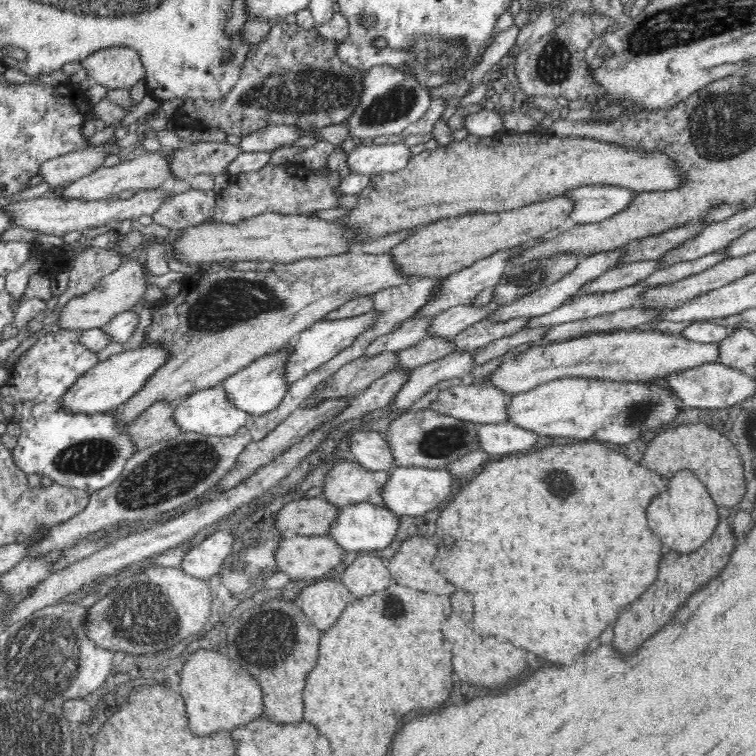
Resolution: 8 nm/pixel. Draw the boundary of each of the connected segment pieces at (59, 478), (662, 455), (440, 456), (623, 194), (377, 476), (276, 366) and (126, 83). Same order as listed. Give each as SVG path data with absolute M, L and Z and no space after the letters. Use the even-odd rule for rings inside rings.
M63 330L47 331L34 342L34 345L26 350L14 362L9 369L9 377L5 392L14 399L13 420L21 428L21 434L17 438L17 445L11 450L14 463L24 474L39 474L48 476L56 484L66 488L78 488L85 491L97 491L112 484L122 472L126 461L136 452L136 447L129 439L128 426L119 424L113 417L113 411L98 412L98 414L80 414L79 412L66 412L63 410L62 396L66 390L82 377L85 368L96 361L97 354L86 349L80 341L84 331Z
M701 422L660 430L646 446L643 463L666 481L678 471L692 471L705 484L714 502L724 512L740 504L746 492L743 460L733 439Z
M430 408L413 413L405 411L396 420L383 425L382 435L392 451L393 464L396 467L446 469L452 460L482 451L476 424L453 416L444 416Z
M590 185L564 193L573 202L569 218L575 223L597 223L624 210L638 194L623 186Z
M348 457L338 459L325 474L324 498L338 509L358 503L382 507L381 488L388 479L386 471L371 471Z
M286 346L280 351L268 354L254 360L252 364L244 367L241 371L235 372L233 376L223 381L227 400L231 402L238 410L243 410L251 414L253 418L262 416L271 410L274 410L283 400L284 395L289 389L286 379L284 379L285 362L289 359L294 348Z
M130 47L97 50L81 61L81 66L86 68L93 84L102 84L107 90L130 89L145 76L140 55Z

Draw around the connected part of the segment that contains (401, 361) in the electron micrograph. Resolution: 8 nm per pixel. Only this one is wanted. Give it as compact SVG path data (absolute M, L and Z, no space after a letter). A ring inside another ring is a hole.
M426 336L411 348L400 351L394 368L398 367L402 371L414 370L423 364L441 359L455 350L455 343L451 340L452 338Z

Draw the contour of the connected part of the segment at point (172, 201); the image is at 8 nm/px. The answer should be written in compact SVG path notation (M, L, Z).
M191 191L166 200L153 214L153 222L174 233L188 227L212 221L217 194L212 191Z

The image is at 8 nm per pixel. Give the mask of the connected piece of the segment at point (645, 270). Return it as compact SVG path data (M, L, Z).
M656 260L622 264L596 276L590 282L584 282L580 294L614 292L628 288L638 284L640 280L646 280L650 274L654 274L658 269L660 269L660 263Z

